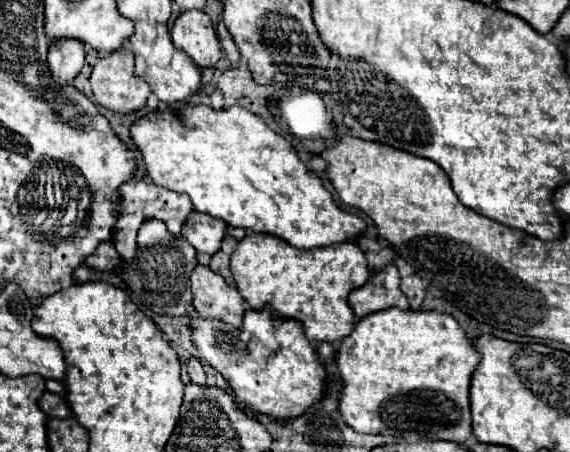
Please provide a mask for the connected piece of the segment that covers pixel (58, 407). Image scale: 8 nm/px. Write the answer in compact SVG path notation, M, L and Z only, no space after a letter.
M46 392L46 394L42 396L40 404L42 404L42 410L44 410L50 418L68 418L68 416L72 414L68 402L66 402L62 396L54 394L54 392Z

